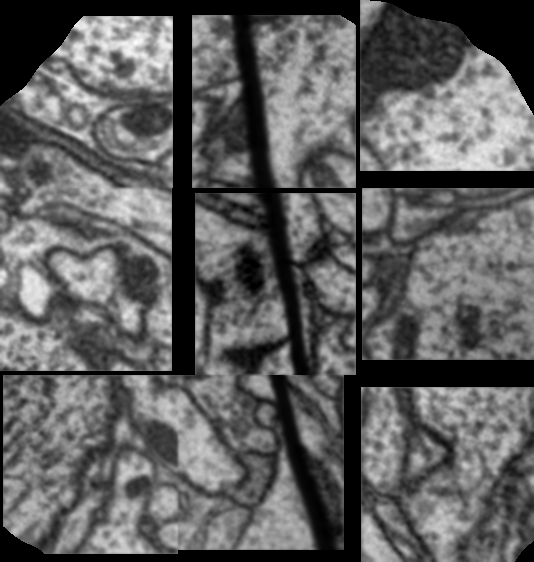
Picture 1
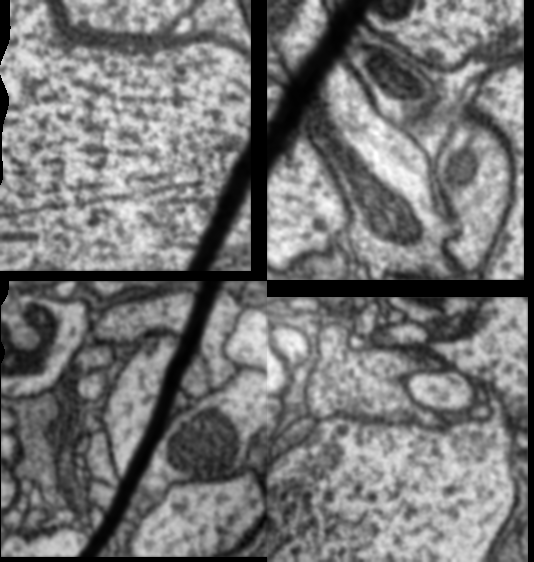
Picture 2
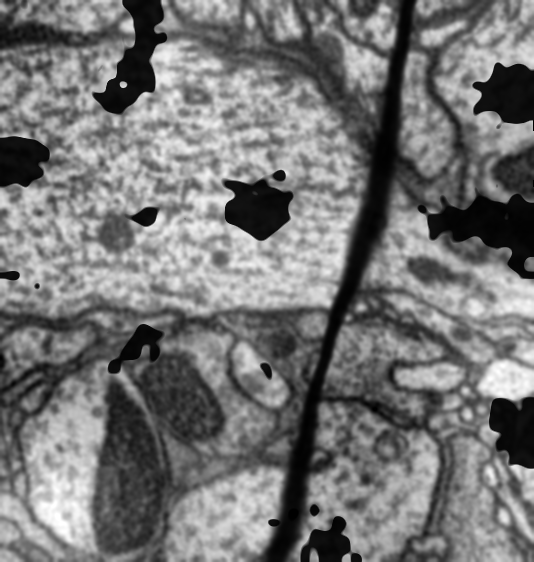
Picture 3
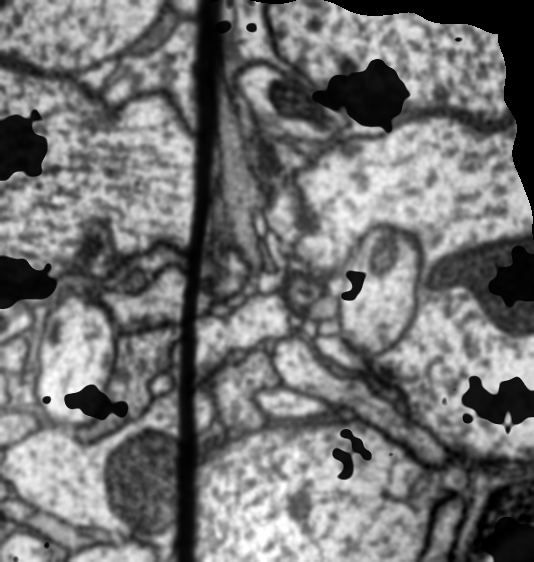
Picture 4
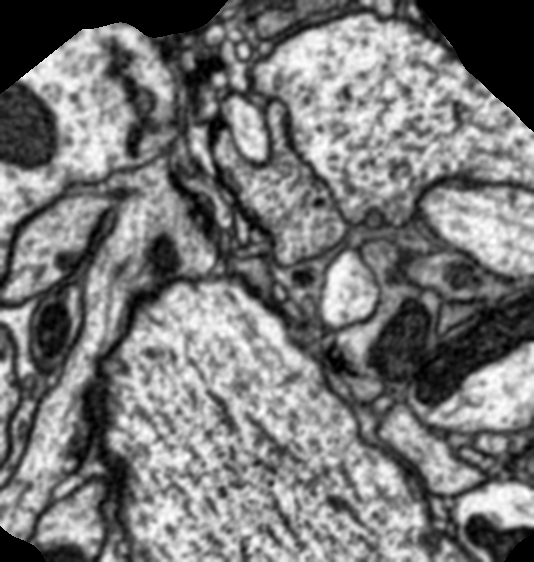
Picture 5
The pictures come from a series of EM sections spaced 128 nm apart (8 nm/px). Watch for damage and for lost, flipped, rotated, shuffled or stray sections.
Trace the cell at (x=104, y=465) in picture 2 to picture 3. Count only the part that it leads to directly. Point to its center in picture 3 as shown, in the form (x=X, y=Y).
(x=21, y=485)

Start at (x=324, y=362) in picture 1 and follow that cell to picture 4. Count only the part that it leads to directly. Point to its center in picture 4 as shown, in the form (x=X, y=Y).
(x=235, y=386)

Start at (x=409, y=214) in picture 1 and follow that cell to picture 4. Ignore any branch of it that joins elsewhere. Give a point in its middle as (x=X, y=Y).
(x=298, y=368)

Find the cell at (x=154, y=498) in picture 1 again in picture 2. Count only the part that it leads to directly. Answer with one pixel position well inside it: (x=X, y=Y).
(x=94, y=355)

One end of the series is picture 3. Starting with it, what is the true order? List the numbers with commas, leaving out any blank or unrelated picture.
3, 5, 2, 4, 1

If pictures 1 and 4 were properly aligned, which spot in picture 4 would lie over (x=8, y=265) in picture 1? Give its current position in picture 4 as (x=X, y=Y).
(x=109, y=84)

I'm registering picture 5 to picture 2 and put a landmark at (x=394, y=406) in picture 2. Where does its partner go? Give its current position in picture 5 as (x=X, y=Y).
(x=294, y=172)

